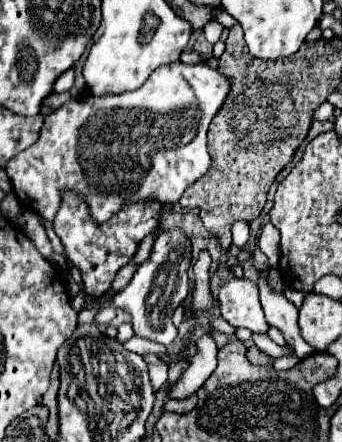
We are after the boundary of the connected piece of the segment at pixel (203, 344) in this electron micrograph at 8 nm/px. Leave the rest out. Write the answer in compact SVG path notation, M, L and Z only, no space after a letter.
M203 334L197 340L197 354L191 358L189 368L183 372L179 382L171 390L171 398L187 398L211 376L217 366L217 344L211 334Z

